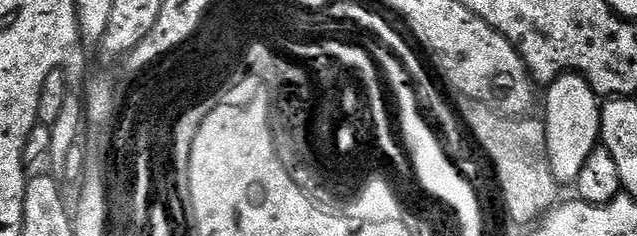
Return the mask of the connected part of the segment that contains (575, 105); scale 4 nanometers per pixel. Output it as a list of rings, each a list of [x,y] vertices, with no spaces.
[[[568,74],[558,76],[546,89],[548,160],[552,173],[560,182],[574,182],[577,174],[581,174],[581,166],[585,166],[585,158],[600,143],[599,139],[599,110],[600,97],[589,86],[583,76]]]

